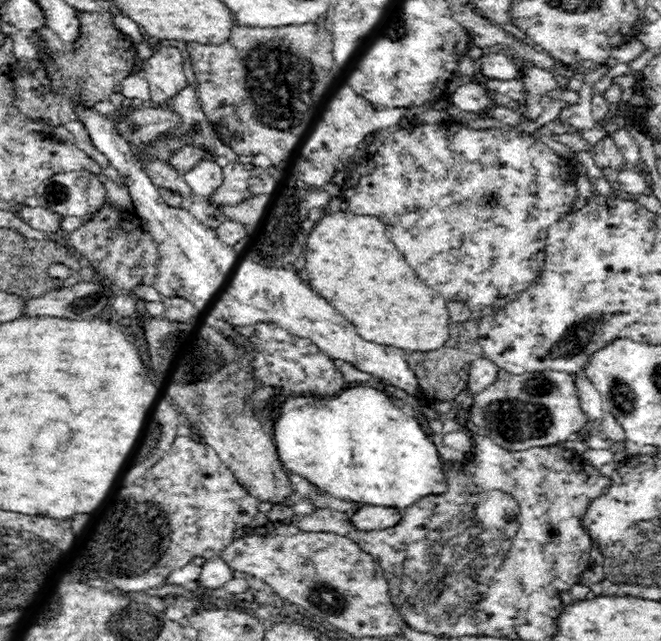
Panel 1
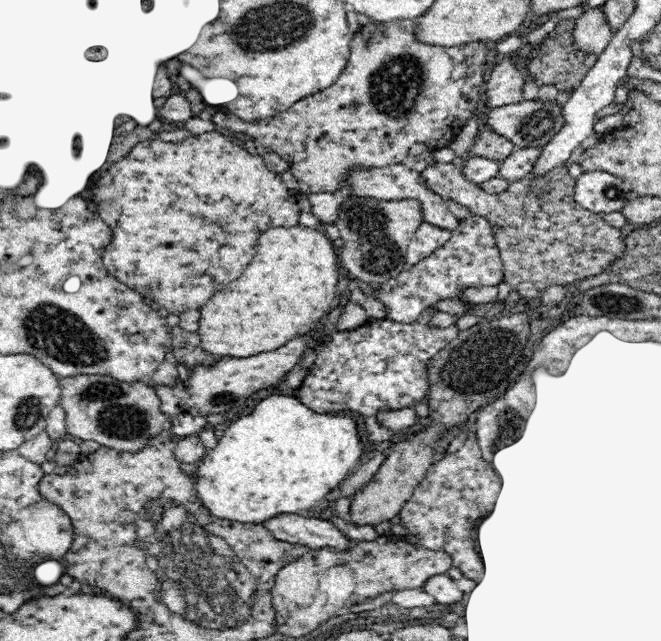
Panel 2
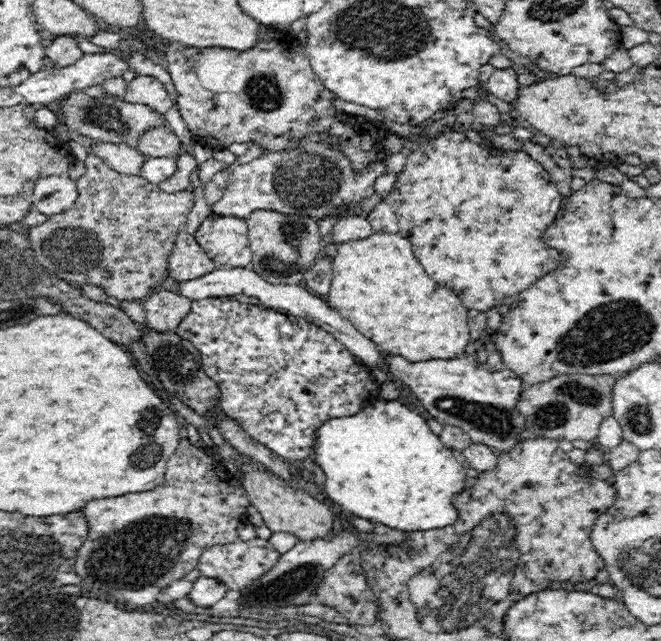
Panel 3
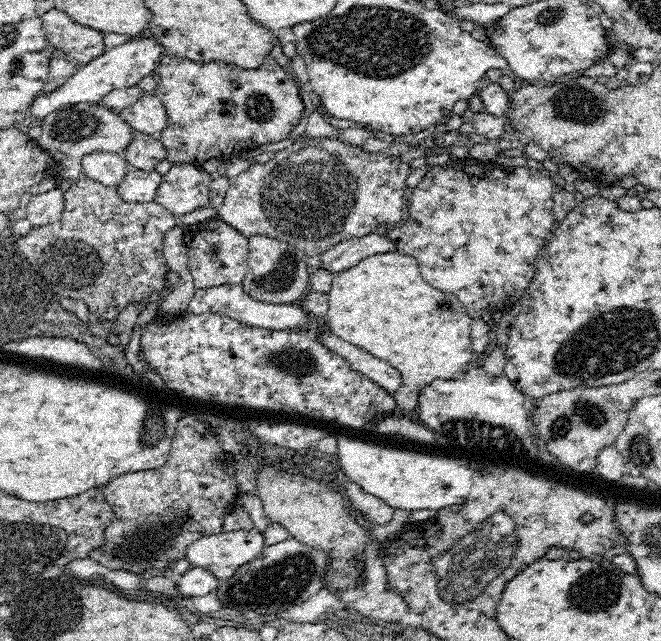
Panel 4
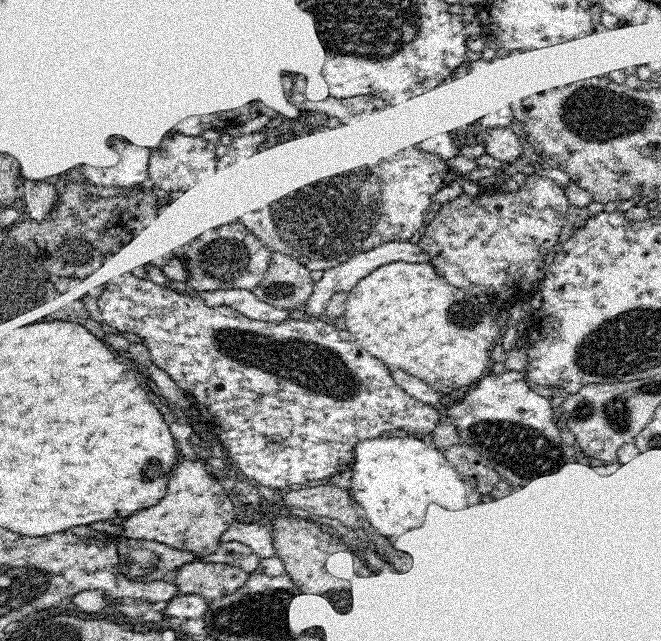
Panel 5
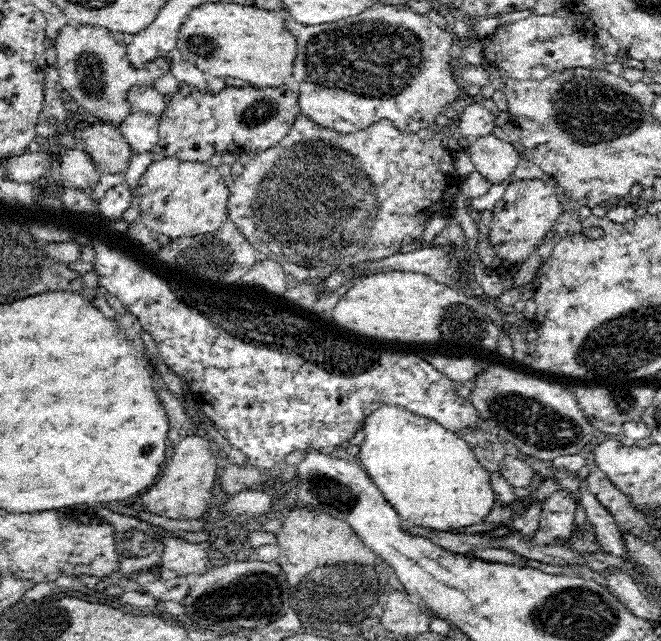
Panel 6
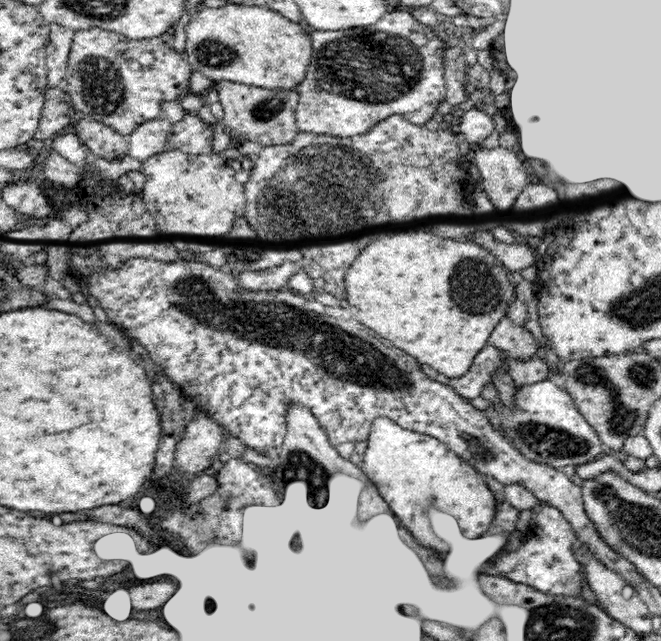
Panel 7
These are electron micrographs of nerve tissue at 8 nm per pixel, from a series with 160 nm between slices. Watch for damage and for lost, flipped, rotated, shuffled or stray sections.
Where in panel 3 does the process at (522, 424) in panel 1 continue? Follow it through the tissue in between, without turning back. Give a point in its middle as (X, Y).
(571, 407)

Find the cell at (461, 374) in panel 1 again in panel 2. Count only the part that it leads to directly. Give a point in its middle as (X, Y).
(185, 348)

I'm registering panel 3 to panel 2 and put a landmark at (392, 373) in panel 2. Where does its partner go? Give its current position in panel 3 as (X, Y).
(268, 373)

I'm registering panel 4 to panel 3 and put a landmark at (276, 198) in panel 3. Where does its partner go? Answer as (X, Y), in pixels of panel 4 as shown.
(272, 213)

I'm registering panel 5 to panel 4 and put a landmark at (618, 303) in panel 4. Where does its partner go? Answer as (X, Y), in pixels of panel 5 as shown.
(628, 307)

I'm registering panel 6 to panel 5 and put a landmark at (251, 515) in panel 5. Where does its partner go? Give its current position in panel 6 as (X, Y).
(248, 493)

